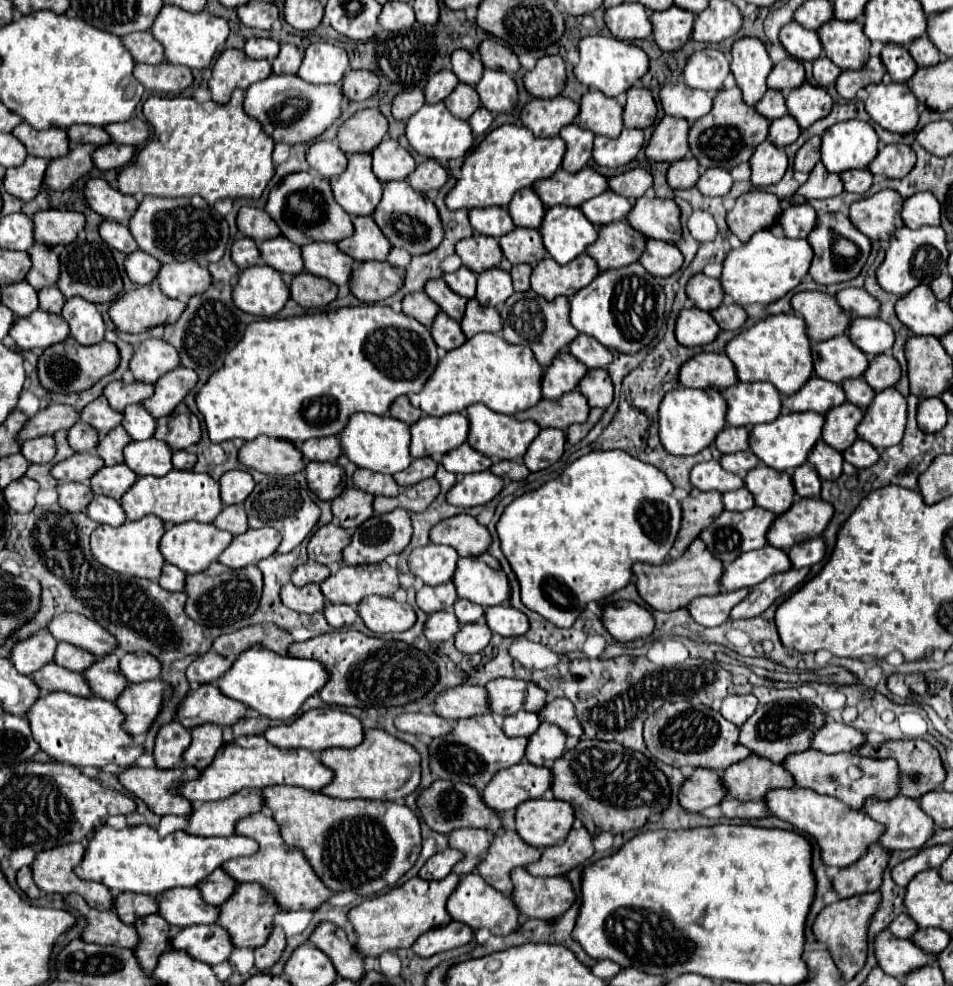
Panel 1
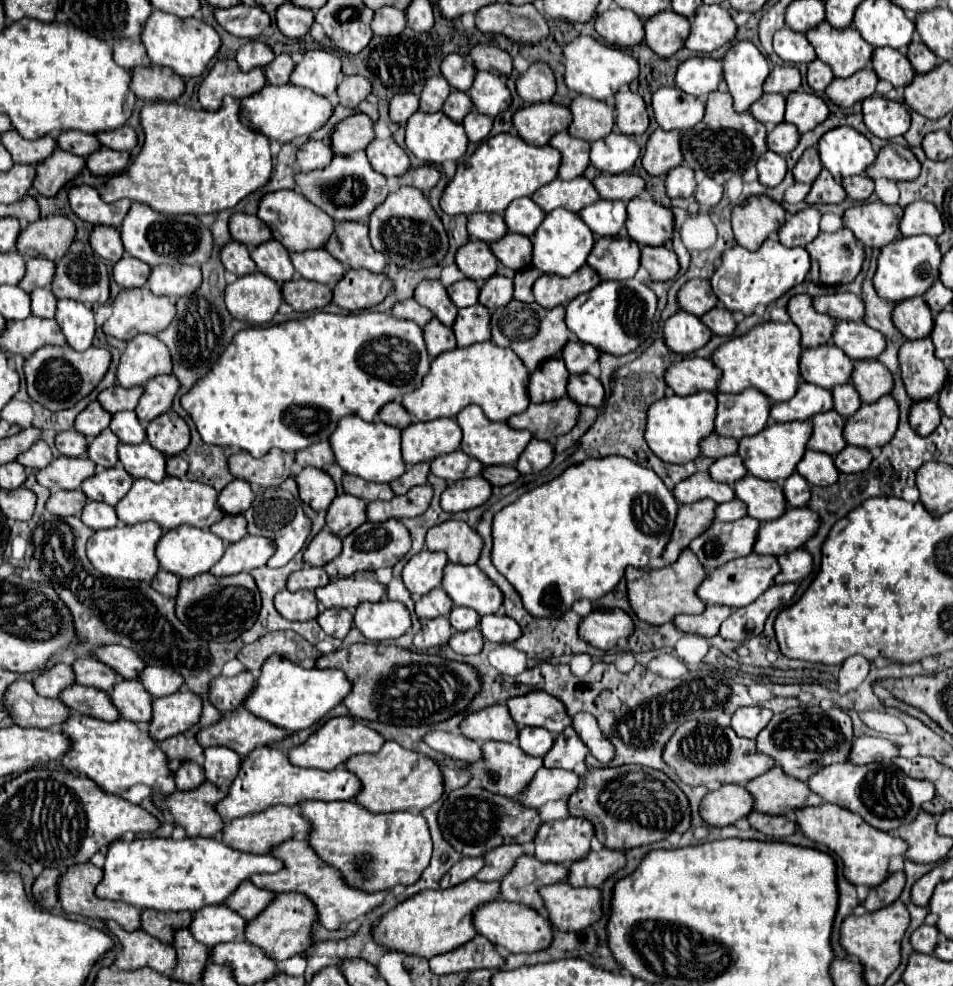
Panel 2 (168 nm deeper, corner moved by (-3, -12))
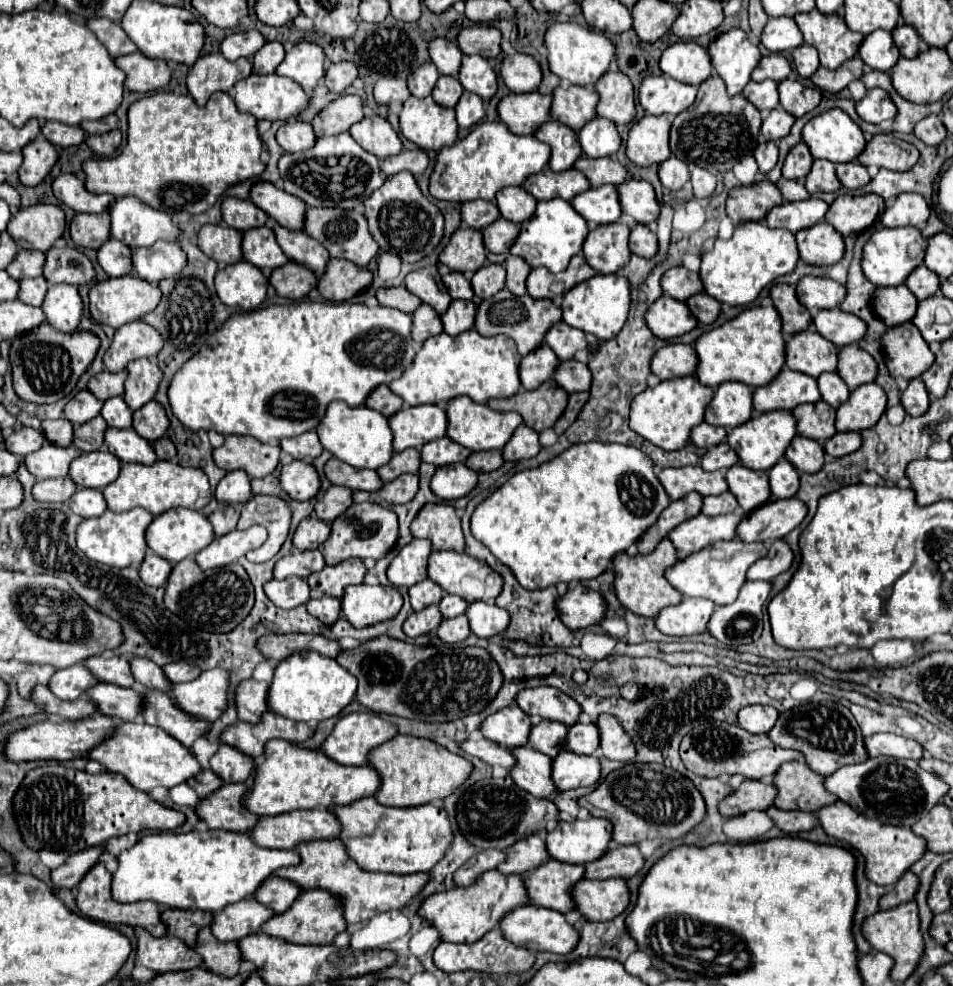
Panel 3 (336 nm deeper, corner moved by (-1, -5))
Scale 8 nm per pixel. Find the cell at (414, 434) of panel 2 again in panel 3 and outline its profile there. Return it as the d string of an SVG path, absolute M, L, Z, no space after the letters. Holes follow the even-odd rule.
M418 405L418 407L402 407L400 413L390 417L390 429L394 433L394 451L400 453L402 449L420 449L424 443L434 439L446 437L446 411L438 405Z

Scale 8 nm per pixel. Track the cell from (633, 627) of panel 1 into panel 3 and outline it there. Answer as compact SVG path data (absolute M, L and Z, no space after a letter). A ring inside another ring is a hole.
M578 585L566 597L558 599L558 613L568 629L582 631L598 625L606 617L606 601L598 591Z

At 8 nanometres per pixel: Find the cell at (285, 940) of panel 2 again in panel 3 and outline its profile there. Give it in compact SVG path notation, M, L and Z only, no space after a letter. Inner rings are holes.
M304 889L296 897L294 905L286 909L286 913L270 917L270 921L266 921L266 925L262 927L266 935L282 937L284 941L290 941L296 945L330 945L334 935L344 929L346 929L346 921L342 917L340 901L330 893L318 891L318 889Z

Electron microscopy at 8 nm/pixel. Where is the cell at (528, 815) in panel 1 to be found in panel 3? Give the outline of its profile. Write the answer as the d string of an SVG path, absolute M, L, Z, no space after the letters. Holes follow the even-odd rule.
M600 817L558 821L546 835L546 851L552 859L564 863L588 863L608 849L610 821Z

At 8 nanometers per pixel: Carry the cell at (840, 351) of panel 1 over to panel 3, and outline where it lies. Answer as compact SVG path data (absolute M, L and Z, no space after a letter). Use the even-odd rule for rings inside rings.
M808 329L786 343L786 367L810 377L820 377L822 373L836 371L838 353L834 343L826 341L816 329Z

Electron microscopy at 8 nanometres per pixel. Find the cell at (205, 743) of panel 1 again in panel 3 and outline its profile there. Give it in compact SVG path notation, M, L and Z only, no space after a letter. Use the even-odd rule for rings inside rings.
M220 745L216 755L210 759L210 769L224 783L244 783L254 769L254 759L230 745Z

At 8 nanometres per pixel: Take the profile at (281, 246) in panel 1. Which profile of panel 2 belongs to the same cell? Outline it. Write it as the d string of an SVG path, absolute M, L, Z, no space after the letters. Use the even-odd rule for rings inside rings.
M268 240L250 254L258 266L258 272L270 276L274 282L284 284L294 278L294 266L290 262L288 250L278 240Z

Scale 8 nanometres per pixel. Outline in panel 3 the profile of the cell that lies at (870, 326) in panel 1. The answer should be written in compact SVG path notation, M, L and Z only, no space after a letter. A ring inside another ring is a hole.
M838 307L820 311L814 317L814 327L838 349L850 343L858 343L866 335L866 323L860 317L854 317L852 313L838 311Z

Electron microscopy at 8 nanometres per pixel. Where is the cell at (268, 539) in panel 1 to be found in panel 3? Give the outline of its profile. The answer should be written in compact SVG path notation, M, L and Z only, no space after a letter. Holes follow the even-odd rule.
M252 525L246 531L236 529L232 533L216 537L206 549L202 549L196 555L196 563L202 569L224 567L224 565L236 563L248 551L262 547L264 541L266 541L266 529L262 529L262 525Z

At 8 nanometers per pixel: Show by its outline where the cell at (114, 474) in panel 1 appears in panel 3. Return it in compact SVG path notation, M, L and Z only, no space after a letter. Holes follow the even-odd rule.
M84 453L70 465L70 477L78 487L104 489L120 475L120 461L112 453Z

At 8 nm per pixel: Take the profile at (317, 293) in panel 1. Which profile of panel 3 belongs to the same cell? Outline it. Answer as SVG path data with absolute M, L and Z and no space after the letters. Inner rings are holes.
M290 261L272 271L270 285L276 289L280 297L300 301L318 285L318 279L310 269Z

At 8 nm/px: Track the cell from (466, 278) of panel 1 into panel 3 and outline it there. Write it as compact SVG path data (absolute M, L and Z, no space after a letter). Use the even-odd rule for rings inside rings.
M454 271L454 273L444 275L442 281L444 281L444 287L446 287L446 291L450 293L452 299L474 299L468 275Z

